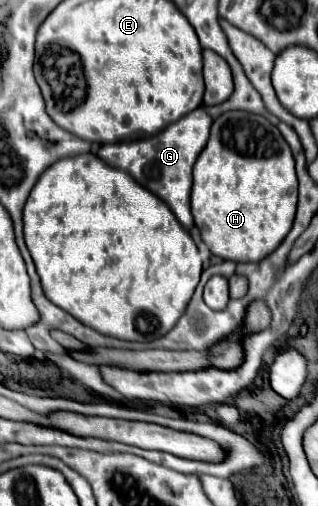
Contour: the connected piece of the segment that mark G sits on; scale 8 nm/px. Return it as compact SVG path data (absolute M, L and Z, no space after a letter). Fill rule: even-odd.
M199 107L153 137L129 141L129 143L101 145L97 155L105 163L111 163L111 167L119 167L131 173L131 177L139 185L147 187L151 193L155 193L171 207L171 211L175 213L175 217L185 229L191 229L193 215L191 215L189 199L191 199L191 185L193 185L193 165L199 153L203 151L203 147L207 145L207 139L211 135L211 123L213 117L203 107Z

